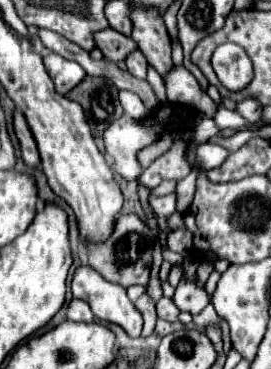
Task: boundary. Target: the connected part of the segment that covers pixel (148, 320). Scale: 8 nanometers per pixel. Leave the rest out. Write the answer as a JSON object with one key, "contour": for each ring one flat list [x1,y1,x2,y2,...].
{"contour":[[145,294,141,296,135,303,136,308,141,312,143,316,143,329,141,336,146,338,153,333,155,328,157,313,155,303,152,302,150,297]]}

